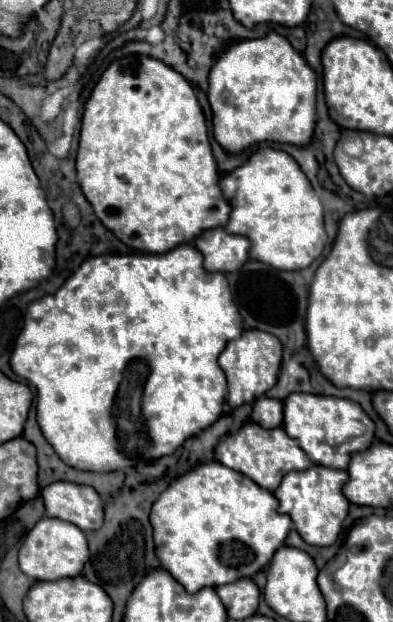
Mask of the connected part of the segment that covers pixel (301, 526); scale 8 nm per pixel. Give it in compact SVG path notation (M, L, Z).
M312 465L310 469L288 473L282 479L280 487L274 491L276 499L280 501L280 507L278 507L280 513L290 515L296 531L306 543L326 547L338 539L342 521L348 515L348 505L350 505L348 499L342 495L342 485L346 481L348 481L348 473L342 469Z

